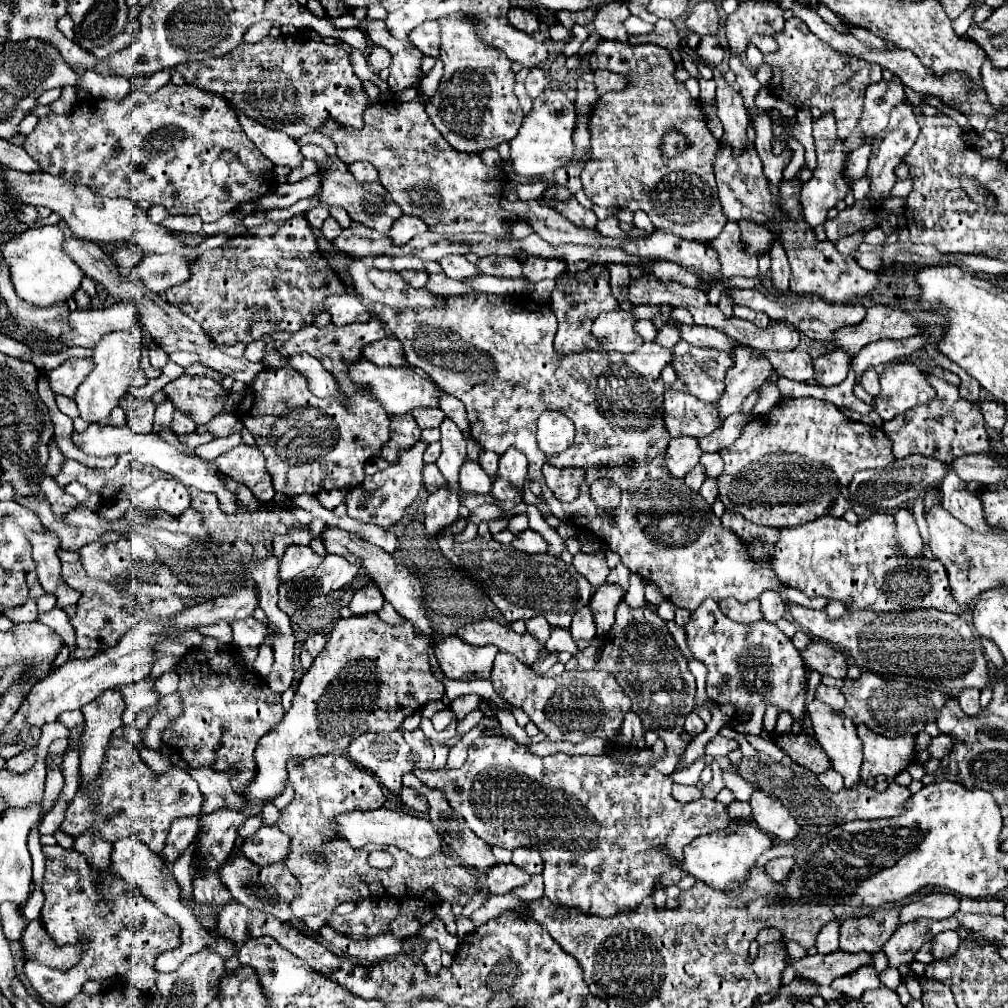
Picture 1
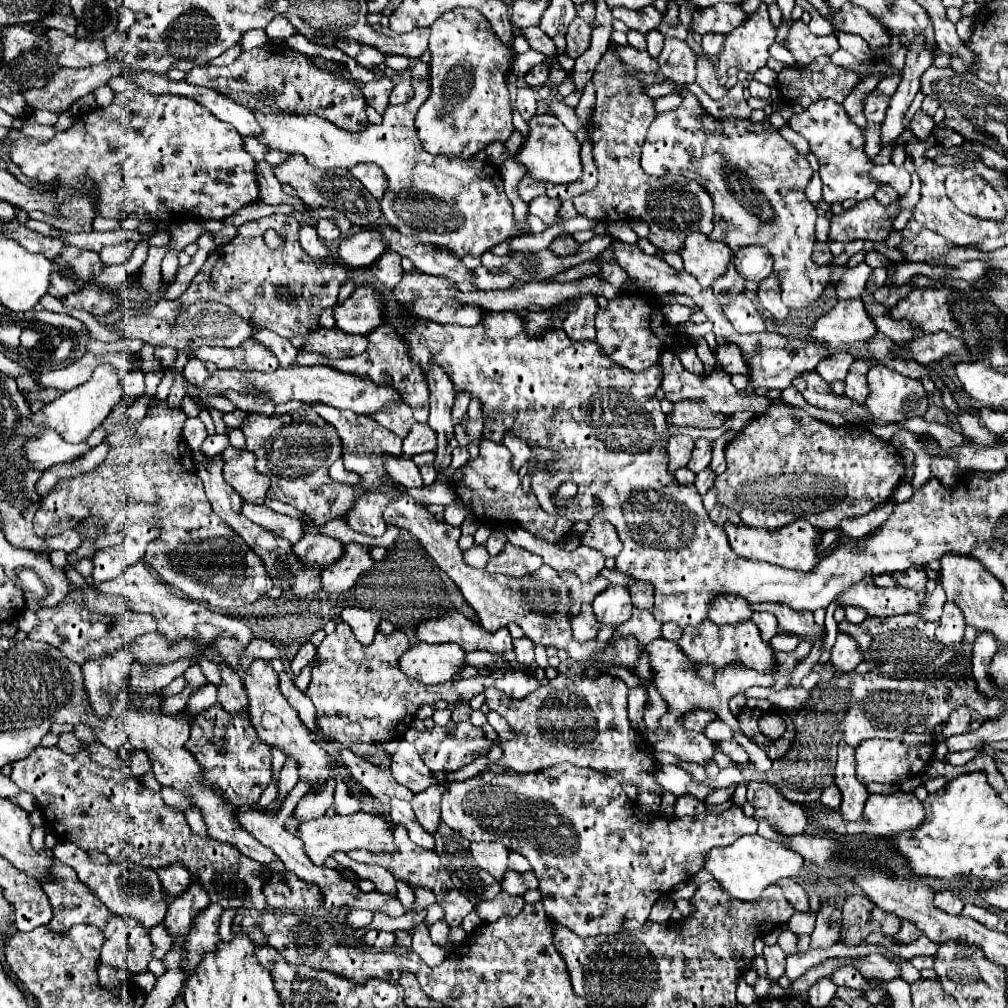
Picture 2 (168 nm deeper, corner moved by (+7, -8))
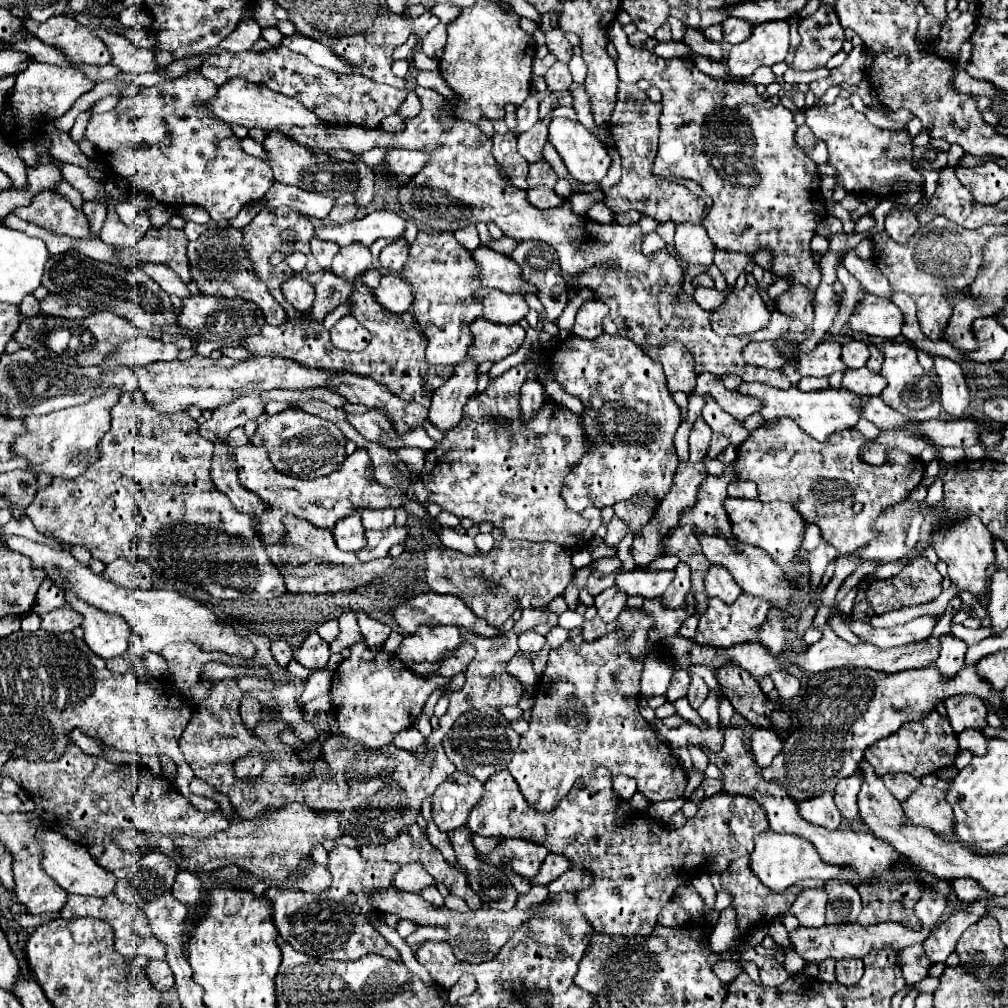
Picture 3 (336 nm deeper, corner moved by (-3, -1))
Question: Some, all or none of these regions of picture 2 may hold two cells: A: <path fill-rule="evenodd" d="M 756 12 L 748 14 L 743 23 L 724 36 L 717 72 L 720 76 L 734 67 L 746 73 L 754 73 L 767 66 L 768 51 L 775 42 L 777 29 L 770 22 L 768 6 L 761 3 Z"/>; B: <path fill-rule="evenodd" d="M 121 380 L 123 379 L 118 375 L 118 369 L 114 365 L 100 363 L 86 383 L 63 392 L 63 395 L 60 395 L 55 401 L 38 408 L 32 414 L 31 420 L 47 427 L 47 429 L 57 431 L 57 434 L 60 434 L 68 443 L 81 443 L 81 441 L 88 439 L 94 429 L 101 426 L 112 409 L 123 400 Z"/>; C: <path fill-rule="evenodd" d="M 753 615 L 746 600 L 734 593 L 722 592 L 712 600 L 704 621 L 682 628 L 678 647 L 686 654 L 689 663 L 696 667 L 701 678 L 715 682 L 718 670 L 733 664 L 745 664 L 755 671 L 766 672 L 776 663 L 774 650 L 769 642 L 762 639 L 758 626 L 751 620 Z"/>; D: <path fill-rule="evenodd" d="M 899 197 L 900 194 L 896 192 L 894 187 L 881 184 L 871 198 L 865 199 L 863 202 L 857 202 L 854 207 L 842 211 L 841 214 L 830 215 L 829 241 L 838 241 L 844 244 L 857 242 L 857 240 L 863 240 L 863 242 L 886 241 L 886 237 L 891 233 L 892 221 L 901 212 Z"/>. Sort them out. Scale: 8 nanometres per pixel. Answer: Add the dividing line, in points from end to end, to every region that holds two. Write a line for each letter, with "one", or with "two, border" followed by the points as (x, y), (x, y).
A: one
B: one
C: two, border (706, 618), (719, 625), (737, 623), (746, 619), (750, 620)
D: two, border (872, 196), (882, 204), (888, 204), (894, 200), (898, 201)

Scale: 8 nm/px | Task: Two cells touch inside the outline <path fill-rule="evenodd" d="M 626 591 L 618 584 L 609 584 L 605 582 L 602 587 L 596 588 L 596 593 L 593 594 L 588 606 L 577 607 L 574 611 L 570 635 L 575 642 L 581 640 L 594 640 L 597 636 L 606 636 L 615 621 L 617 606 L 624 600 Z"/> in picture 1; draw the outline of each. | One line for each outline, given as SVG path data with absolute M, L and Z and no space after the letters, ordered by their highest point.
M605 582L596 588L588 606L594 615L596 636L606 636L615 621L617 606L624 600L626 591L618 584Z
M585 605L585 607L577 607L577 610L574 611L570 635L572 635L575 642L581 640L594 640L597 633L597 627L594 620L594 615L591 608Z

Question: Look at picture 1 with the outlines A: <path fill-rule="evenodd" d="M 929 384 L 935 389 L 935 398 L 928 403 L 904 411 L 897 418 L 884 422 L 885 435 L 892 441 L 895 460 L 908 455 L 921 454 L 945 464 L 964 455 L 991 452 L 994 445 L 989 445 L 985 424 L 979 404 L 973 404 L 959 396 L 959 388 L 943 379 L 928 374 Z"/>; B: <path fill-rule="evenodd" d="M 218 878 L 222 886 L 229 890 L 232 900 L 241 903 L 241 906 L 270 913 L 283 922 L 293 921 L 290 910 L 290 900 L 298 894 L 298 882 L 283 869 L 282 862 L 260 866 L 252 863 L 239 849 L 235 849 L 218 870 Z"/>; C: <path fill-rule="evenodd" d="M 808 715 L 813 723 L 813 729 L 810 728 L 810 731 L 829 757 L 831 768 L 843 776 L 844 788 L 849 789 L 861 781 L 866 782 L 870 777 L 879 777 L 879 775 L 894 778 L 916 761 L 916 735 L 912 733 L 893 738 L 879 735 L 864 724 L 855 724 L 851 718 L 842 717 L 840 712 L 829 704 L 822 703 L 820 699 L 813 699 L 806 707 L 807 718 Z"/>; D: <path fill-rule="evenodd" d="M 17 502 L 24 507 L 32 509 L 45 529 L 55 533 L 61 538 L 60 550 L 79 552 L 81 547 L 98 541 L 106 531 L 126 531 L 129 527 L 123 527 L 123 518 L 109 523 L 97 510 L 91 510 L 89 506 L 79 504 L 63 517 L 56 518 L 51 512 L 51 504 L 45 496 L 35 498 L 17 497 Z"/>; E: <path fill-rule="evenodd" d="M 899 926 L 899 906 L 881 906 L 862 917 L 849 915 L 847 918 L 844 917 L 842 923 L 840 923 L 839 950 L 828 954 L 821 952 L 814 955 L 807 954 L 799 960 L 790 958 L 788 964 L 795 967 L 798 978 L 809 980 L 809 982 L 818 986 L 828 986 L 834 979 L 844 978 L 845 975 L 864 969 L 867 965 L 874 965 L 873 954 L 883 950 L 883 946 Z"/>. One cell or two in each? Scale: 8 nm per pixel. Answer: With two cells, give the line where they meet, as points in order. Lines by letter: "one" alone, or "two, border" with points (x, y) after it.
A: one
B: one
C: two, border (856, 724), (856, 732), (861, 741), (862, 758), (859, 773), (862, 780)
D: one
E: two, border (840, 949), (848, 951), (866, 950), (873, 953)

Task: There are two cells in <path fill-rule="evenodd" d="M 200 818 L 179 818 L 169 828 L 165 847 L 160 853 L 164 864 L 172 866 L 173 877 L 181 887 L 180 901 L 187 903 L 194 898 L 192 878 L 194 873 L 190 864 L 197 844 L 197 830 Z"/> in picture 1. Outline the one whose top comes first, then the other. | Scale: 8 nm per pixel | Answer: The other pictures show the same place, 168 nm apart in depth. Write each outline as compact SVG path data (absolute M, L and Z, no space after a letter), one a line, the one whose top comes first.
M179 818L169 828L165 847L160 853L164 864L172 866L197 836L200 818Z
M197 837L194 839L193 843L191 843L191 845L189 845L189 847L183 851L181 857L175 861L171 868L173 877L175 877L175 880L181 887L181 893L179 893L179 897L180 901L183 903L187 903L188 900L192 900L194 898L194 889L192 885L194 873L191 870L190 864L196 844Z

